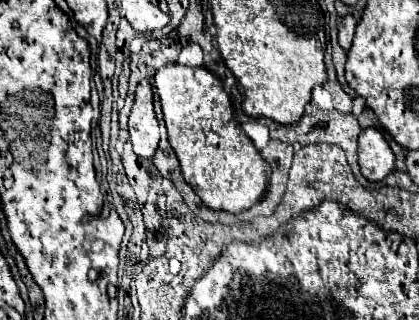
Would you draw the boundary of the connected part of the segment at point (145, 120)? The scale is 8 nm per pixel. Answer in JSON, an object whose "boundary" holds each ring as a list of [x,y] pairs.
{"boundary":[[[136,106],[130,114],[128,126],[130,126],[130,140],[134,144],[134,152],[140,158],[152,158],[160,140],[160,130],[154,110],[150,106]]]}

